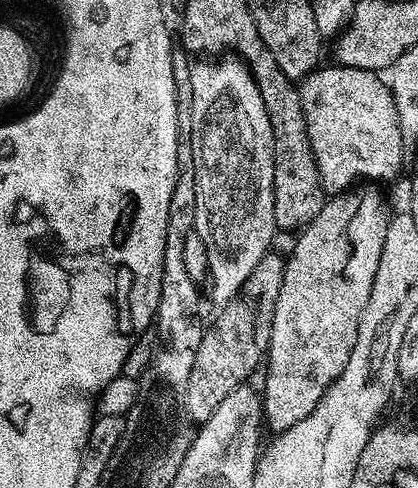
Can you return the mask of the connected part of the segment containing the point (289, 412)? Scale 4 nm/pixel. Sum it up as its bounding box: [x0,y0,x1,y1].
[263,185,389,433]

